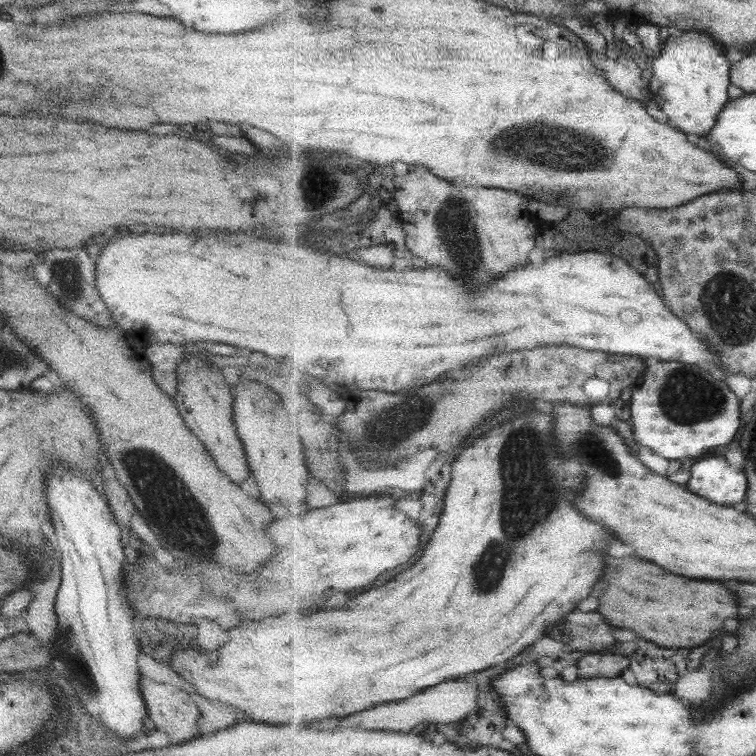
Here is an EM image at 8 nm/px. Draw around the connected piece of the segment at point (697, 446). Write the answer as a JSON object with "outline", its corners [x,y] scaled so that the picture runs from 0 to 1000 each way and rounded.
{"outline":[[[864,478],[853,492],[848,505],[839,511],[835,536],[840,563],[840,585],[848,591],[862,591],[884,608],[896,611],[902,607],[925,608],[939,601],[942,593],[966,587],[981,561],[979,526],[968,517],[959,501],[944,488],[926,488],[923,483],[899,478]]]}

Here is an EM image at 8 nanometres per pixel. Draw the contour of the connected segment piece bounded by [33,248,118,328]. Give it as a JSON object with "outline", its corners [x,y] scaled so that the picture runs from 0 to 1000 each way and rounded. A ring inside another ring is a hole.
{"outline":[[[98,328],[98,331],[61,331],[58,333],[58,347],[44,352],[46,366],[66,389],[89,409],[101,414],[108,421],[116,422],[130,429],[132,433],[156,431],[147,422],[144,410],[138,405],[136,394],[130,382],[126,381],[126,354],[127,349],[116,339],[111,328]]]}

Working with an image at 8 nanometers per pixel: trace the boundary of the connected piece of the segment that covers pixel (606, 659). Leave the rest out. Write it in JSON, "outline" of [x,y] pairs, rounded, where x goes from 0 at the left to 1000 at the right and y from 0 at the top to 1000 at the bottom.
{"outline":[[[788,864],[770,869],[766,876],[769,897],[817,897],[828,884],[835,884],[836,873],[827,865]]]}

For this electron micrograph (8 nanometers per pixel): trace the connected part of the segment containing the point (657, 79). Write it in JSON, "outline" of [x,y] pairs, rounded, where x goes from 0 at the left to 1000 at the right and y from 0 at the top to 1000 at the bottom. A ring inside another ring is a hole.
{"outline":[[[905,41],[898,49],[888,49],[878,58],[876,74],[864,81],[864,128],[889,161],[911,175],[918,185],[931,184],[948,167],[955,146],[967,132],[966,116],[970,108],[968,82],[958,71],[955,61],[939,45],[926,41]]]}

